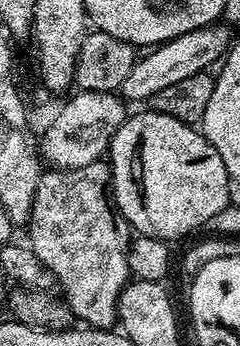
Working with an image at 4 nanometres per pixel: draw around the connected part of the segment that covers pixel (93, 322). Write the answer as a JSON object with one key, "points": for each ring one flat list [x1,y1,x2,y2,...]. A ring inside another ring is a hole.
{"points":[[99,159,88,167,43,172,38,178,29,229,28,245,51,273,57,288,63,289,75,318,92,329,110,329,118,321,118,300,132,277,132,230,112,200,109,164]]}

